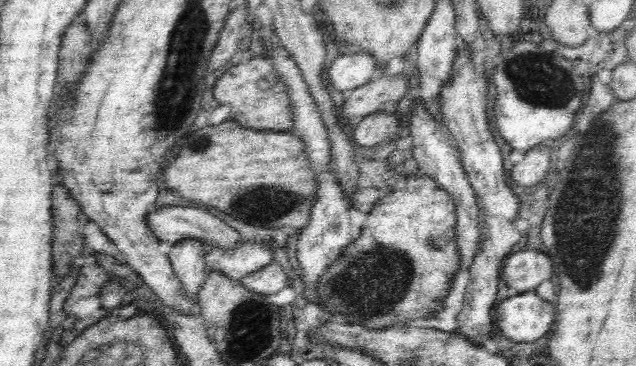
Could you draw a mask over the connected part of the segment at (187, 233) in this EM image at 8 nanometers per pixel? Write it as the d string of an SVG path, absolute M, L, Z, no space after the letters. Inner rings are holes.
M184 204L184 206L155 210L148 215L149 228L158 237L158 240L164 240L164 242L170 242L170 244L178 244L186 239L196 239L202 242L206 250L226 249L231 251L248 241L239 232L236 232L234 228L222 224L216 216L212 216L212 214L204 212L204 210L198 210L198 208L200 207Z

